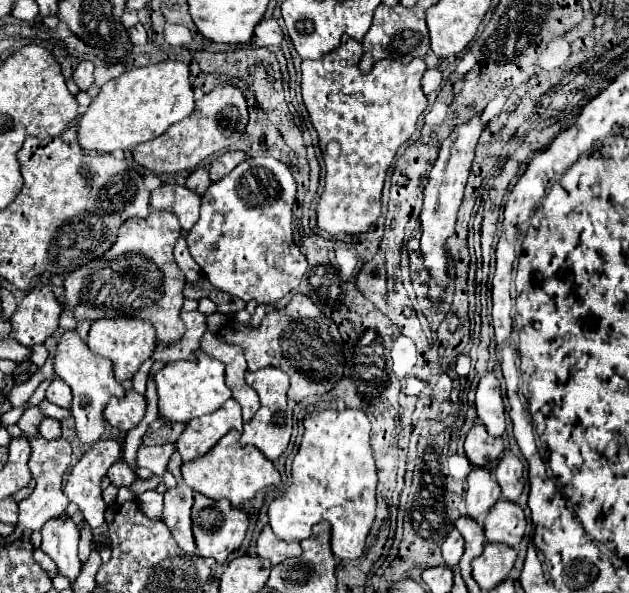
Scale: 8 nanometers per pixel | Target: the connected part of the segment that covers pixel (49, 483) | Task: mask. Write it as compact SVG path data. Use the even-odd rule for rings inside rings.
M30 407L26 409L26 413L22 415L22 419L18 421L20 429L26 431L30 435L30 445L32 445L32 457L30 457L30 471L36 479L36 489L32 491L30 497L26 497L24 501L18 503L20 507L20 513L18 513L18 527L20 529L40 529L48 519L52 517L58 517L66 511L66 505L68 505L68 499L64 497L62 493L62 475L66 473L68 465L70 465L70 455L72 455L72 447L70 443L64 439L64 437L58 437L58 439L52 439L52 441L46 441L40 437L38 433L38 423L44 419L44 415L40 413L38 407Z

